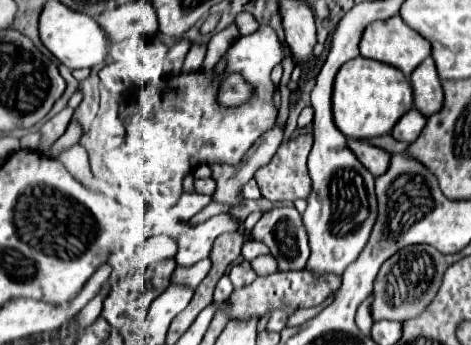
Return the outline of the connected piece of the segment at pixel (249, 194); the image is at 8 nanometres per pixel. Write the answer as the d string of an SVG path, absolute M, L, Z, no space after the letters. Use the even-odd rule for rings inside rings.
M254 178L249 180L249 182L247 182L247 184L241 188L241 198L254 200L259 199L260 197L261 193Z

